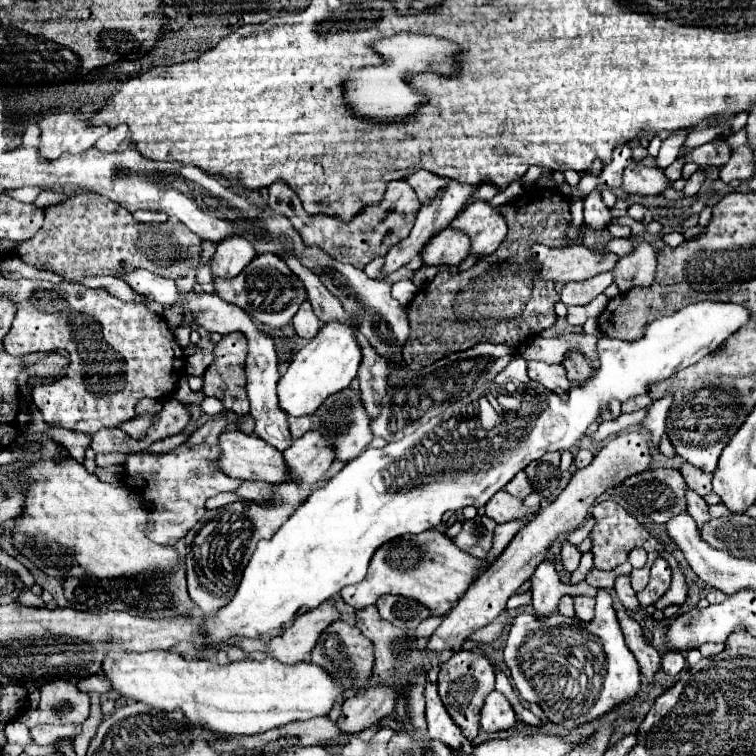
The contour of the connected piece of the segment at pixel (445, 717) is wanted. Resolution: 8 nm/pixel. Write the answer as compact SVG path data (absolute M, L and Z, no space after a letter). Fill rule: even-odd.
M427 682L425 686L425 718L427 718L427 732L431 738L437 738L455 752L469 752L473 744L463 736L461 728L451 720L449 712L441 704L441 698L437 694L437 684Z

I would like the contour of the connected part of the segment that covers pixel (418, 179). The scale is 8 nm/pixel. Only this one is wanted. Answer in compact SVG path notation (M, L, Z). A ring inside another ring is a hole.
M419 170L419 172L413 172L411 176L405 178L405 182L417 192L417 198L419 202L429 202L441 188L445 188L447 180L441 178L441 176L435 176L431 172L425 172L425 170Z

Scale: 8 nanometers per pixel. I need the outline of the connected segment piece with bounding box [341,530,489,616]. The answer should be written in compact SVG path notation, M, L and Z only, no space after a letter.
M425 530L417 536L401 536L383 544L373 554L365 580L343 588L341 598L353 608L365 608L375 604L385 594L395 594L417 600L431 612L431 616L445 616L467 592L467 588L487 570L489 564L461 552L445 534Z

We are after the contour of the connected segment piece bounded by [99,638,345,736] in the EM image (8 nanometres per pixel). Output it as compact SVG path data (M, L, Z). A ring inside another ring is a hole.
M105 640L105 660L99 676L111 682L119 698L143 702L161 712L181 710L193 724L221 734L261 734L283 728L295 720L327 716L335 702L343 700L345 686L325 668L313 662L283 664L271 656L265 660L239 660L217 664L213 660L187 660L177 652L131 652L121 640Z

